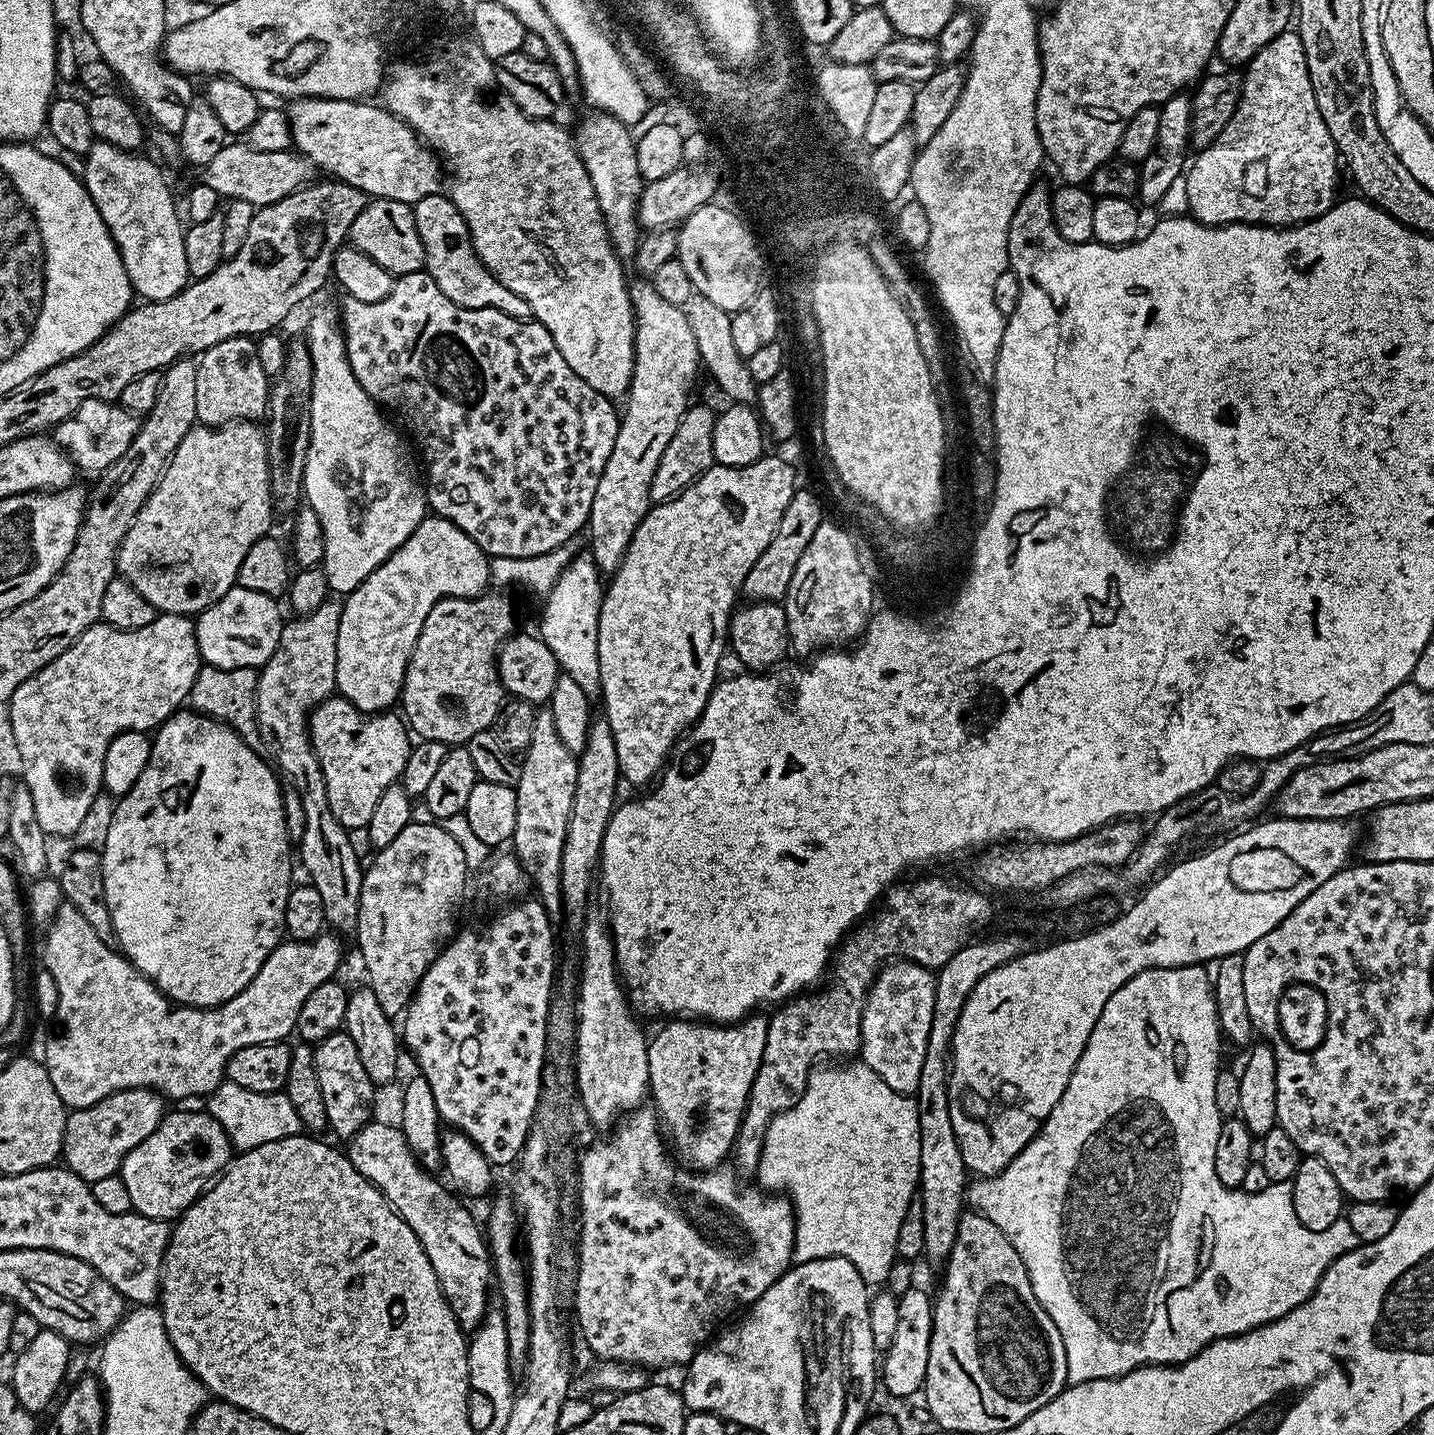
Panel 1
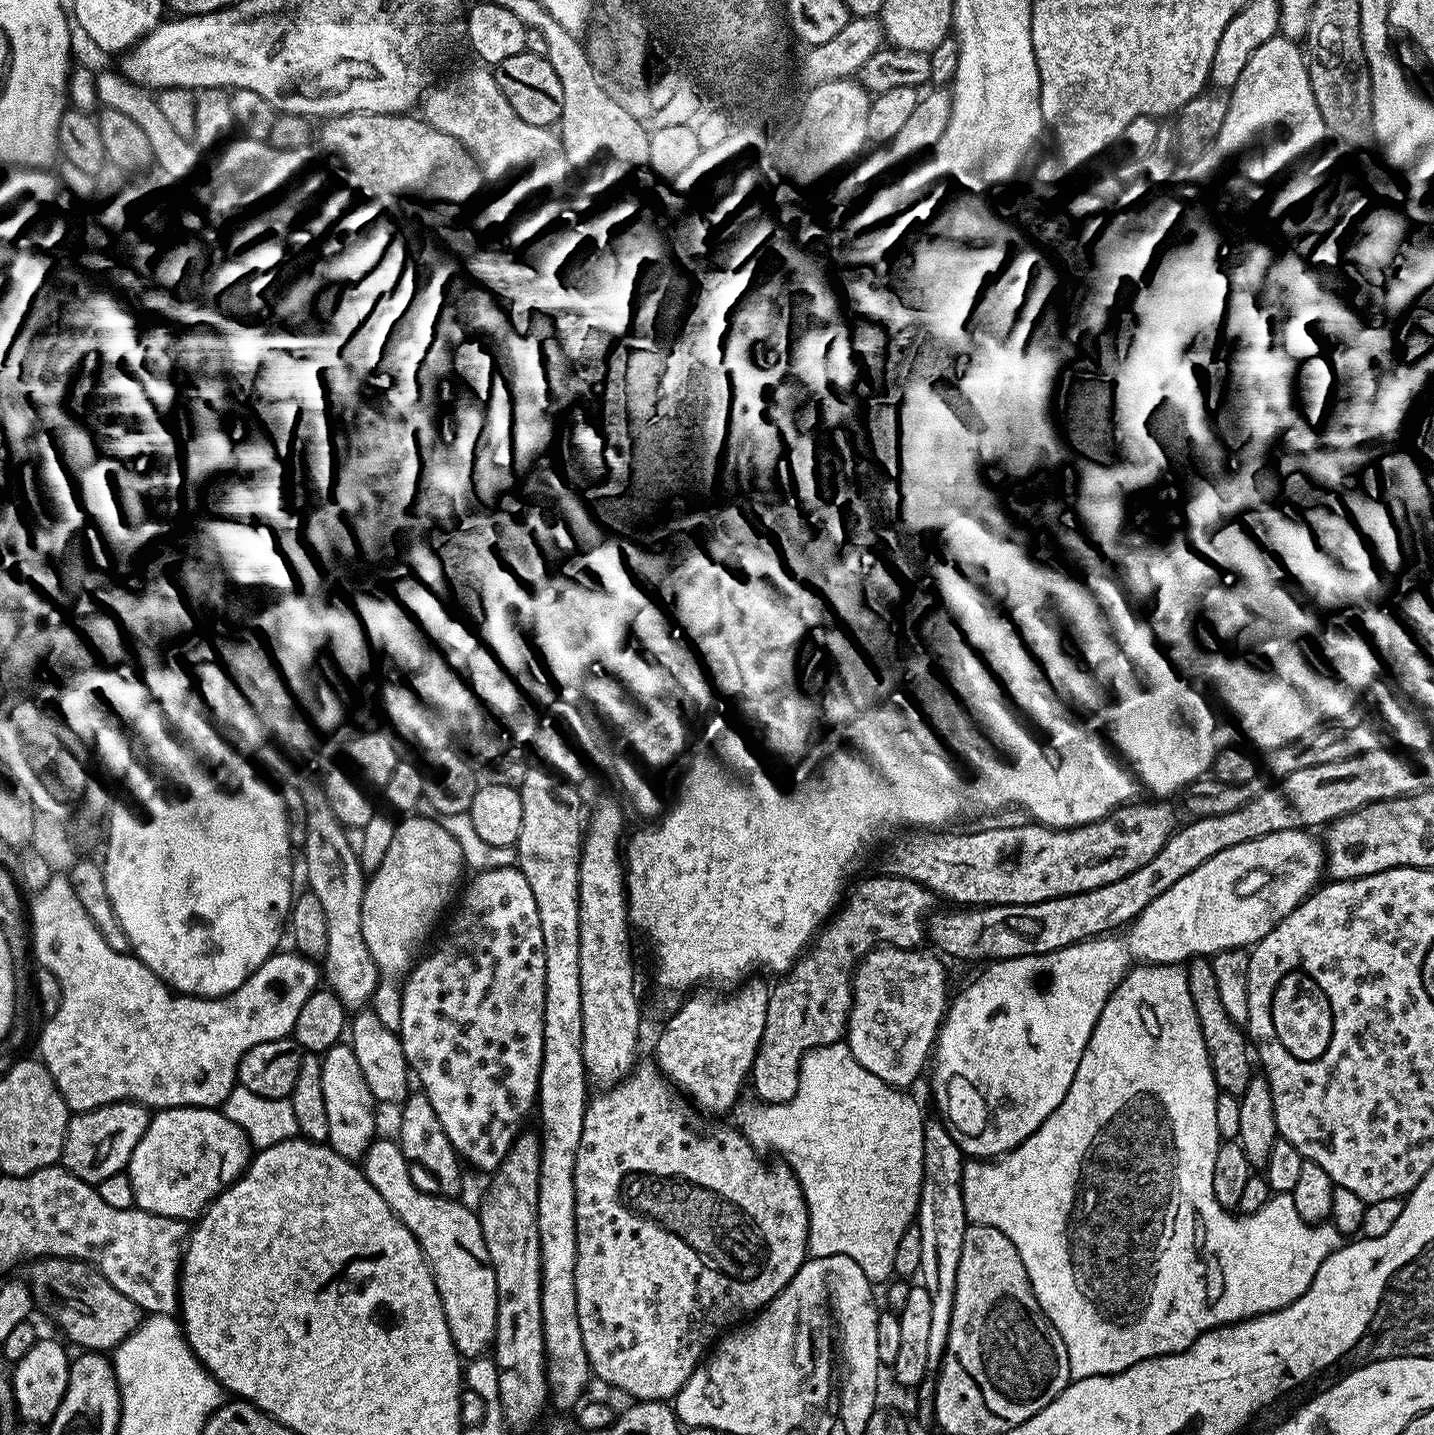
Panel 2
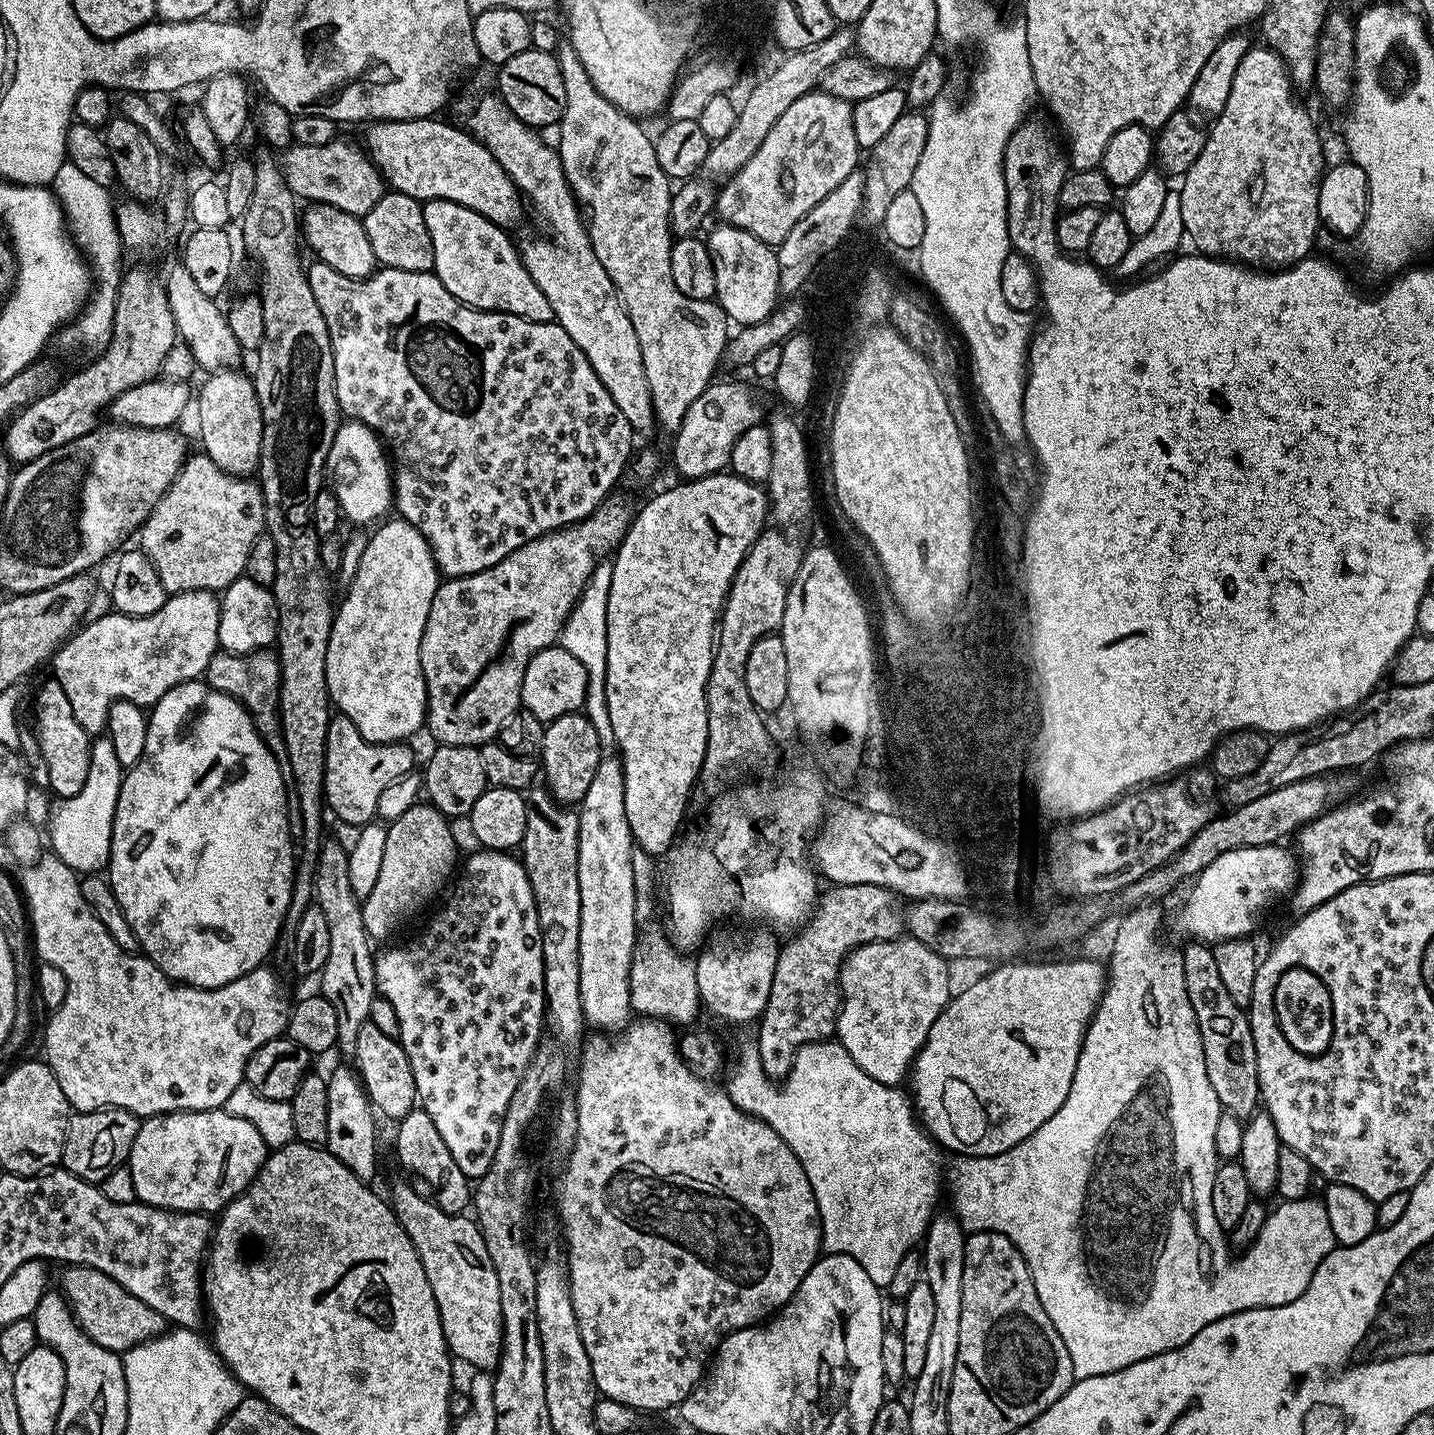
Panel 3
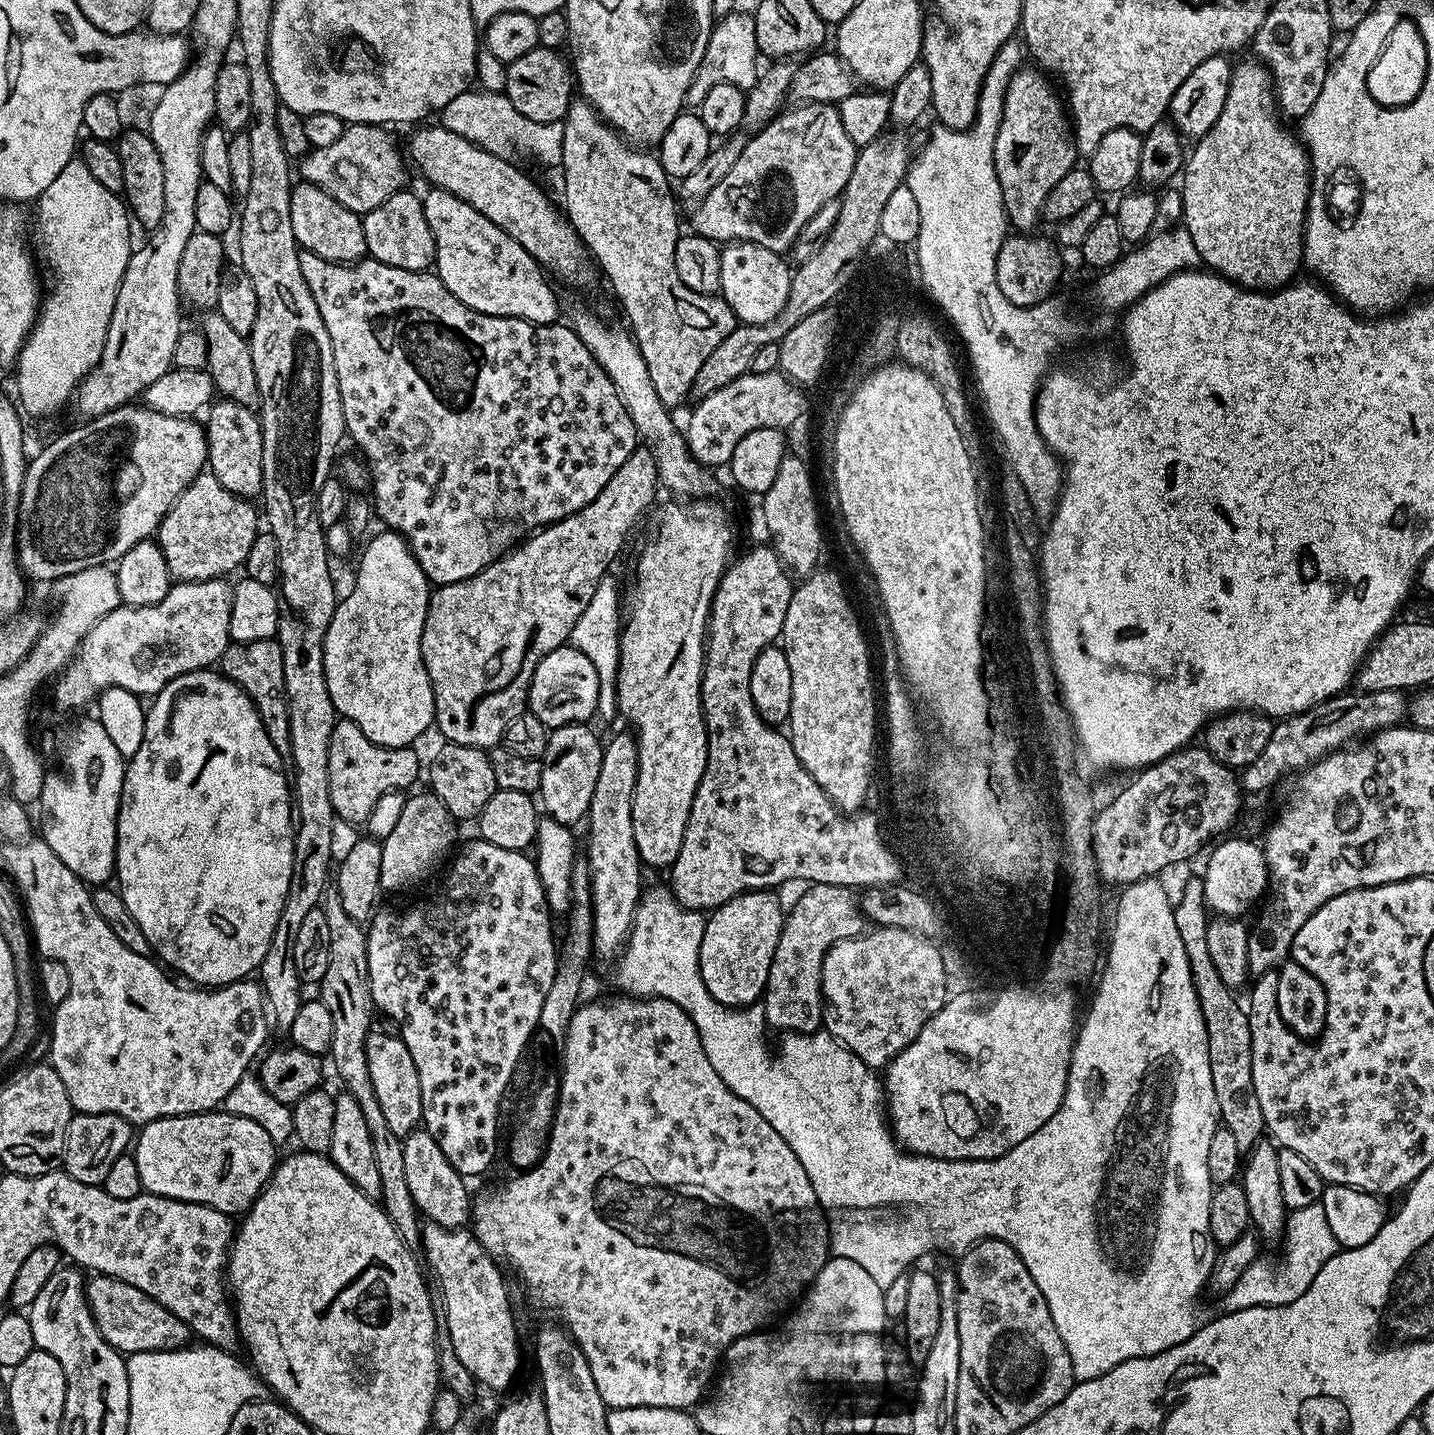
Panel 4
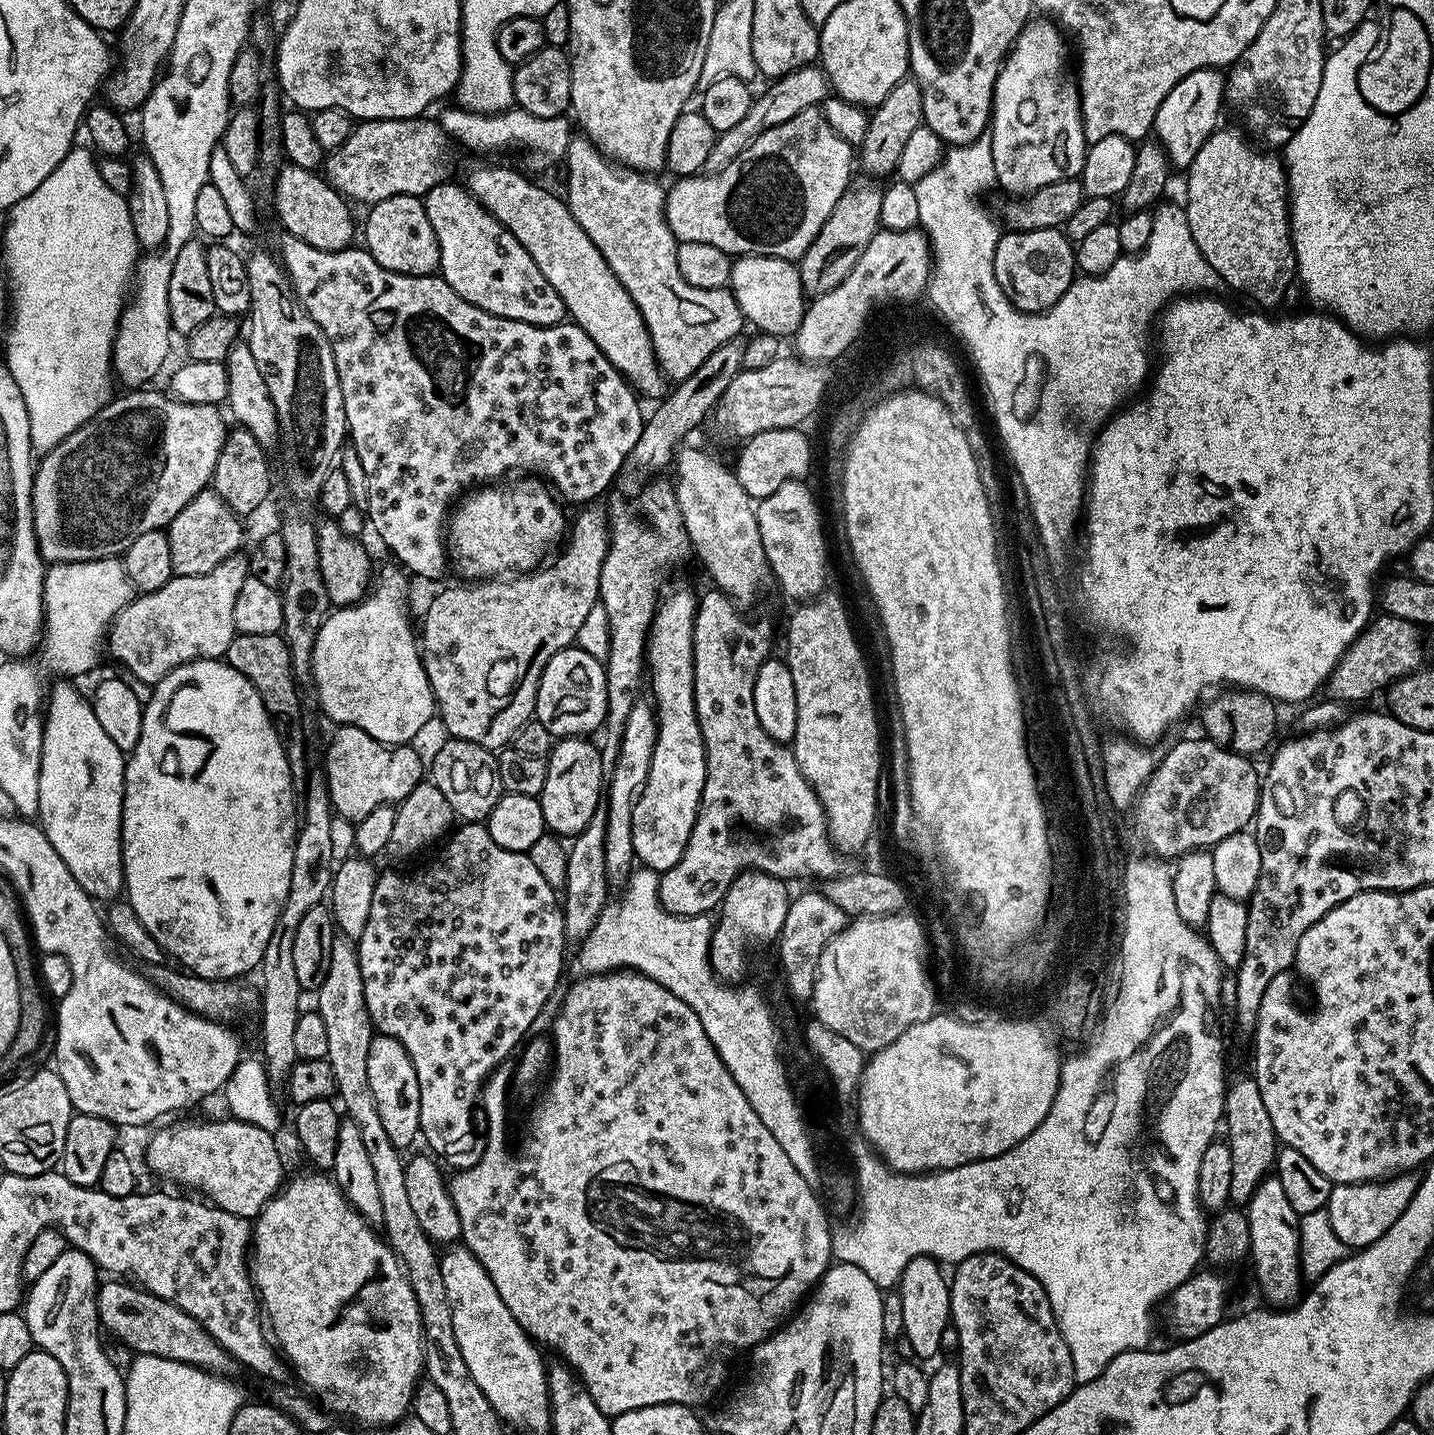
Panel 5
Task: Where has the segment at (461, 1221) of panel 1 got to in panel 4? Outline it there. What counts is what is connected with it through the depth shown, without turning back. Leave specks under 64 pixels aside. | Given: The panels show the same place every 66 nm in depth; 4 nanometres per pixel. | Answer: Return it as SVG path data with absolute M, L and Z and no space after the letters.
M431 1222L422 1228L427 1271L436 1275L440 1296L444 1299L442 1324L450 1334L458 1362L470 1370L477 1385L508 1388L520 1372L520 1336L508 1302L501 1265L476 1241L467 1227L443 1228Z

